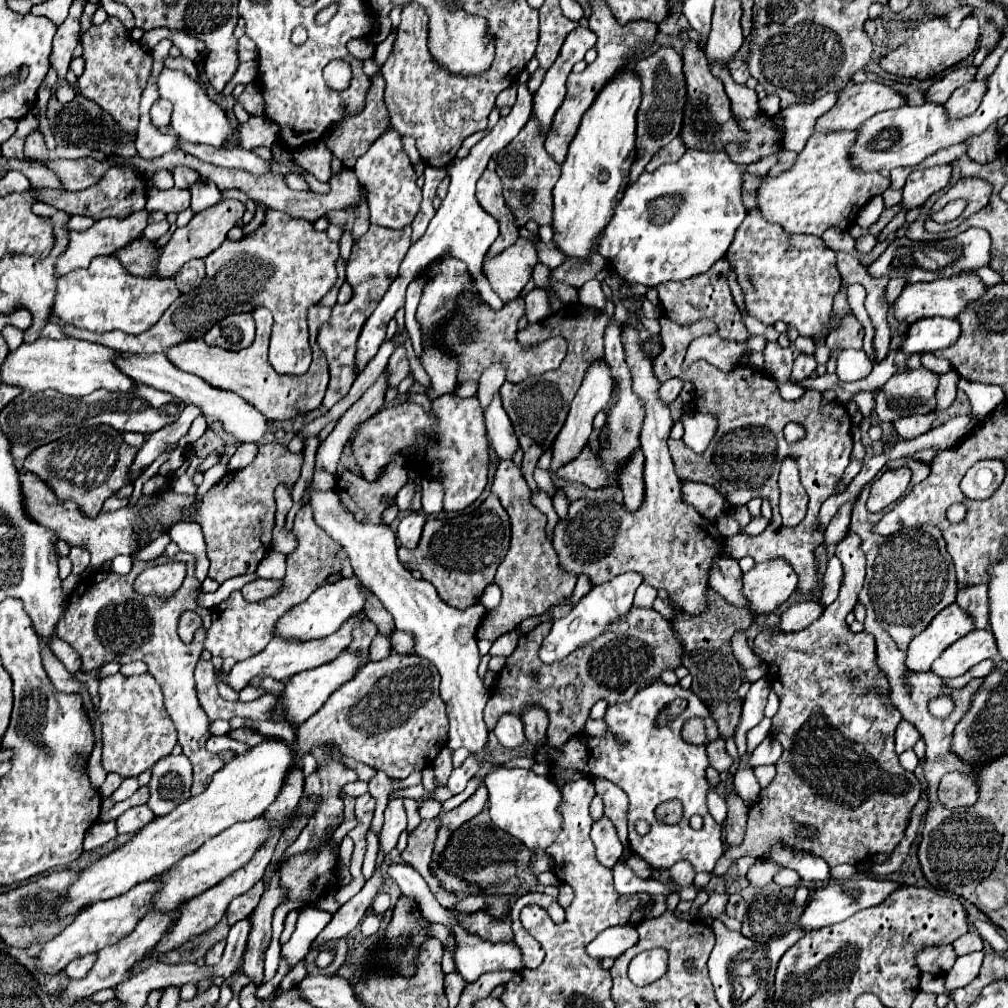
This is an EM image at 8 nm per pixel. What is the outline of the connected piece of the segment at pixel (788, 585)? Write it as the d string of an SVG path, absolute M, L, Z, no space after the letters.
M768 559L762 563L756 563L748 573L744 573L744 595L750 601L750 611L752 613L770 613L778 605L782 605L792 591L798 585L798 575L792 569L792 565L786 559Z

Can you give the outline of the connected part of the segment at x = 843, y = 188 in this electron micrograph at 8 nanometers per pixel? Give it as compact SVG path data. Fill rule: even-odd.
M816 131L806 147L800 151L798 159L796 159L796 165L786 171L784 175L778 175L778 177L768 177L762 185L760 185L760 191L758 191L758 209L760 213L764 215L766 221L770 223L778 223L782 225L788 233L808 233L808 235L822 235L826 231L826 227L830 225L838 225L842 229L848 229L858 211L874 197L874 195L880 195L888 189L888 183L880 173L866 173L858 167L852 165L852 157L850 157L850 149L854 147L856 143L856 137L858 137L858 131L828 131L828 133L822 133L822 131Z

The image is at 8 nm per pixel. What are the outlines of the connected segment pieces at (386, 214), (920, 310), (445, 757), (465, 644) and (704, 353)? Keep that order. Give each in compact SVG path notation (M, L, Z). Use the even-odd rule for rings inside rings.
M388 127L364 153L356 165L354 173L366 191L366 203L370 209L370 223L390 227L390 229L402 229L410 225L420 211L420 201L422 201L422 191L416 187L416 171L402 147L402 137L398 131Z
M962 273L954 277L938 277L936 281L930 283L906 285L904 291L900 293L900 299L896 301L896 317L908 325L922 317L934 317L934 315L956 319L962 311L966 311L970 303L980 299L984 293L986 293L986 285L978 277L978 273Z
M442 747L438 757L432 762L434 767L434 776L440 782L441 786L446 786L449 776L453 770L452 751L448 747Z
M336 491L326 493L312 493L310 505L314 509L314 519L328 531L328 535L346 549L354 575L362 579L362 583L382 601L382 605L394 617L396 629L406 631L414 637L414 651L420 657L430 659L442 675L440 695L446 703L448 719L450 719L450 733L448 733L448 747L452 751L464 747L472 755L484 753L488 743L488 729L482 719L482 711L486 701L490 699L488 689L478 677L478 665L482 655L476 647L476 629L478 621L484 615L484 607L480 603L454 609L446 605L436 589L428 581L412 579L410 571L406 571L398 557L396 557L396 537L388 525L360 525L340 507L336 499Z
M718 333L702 335L688 346L682 371L686 371L694 361L699 359L706 359L708 363L712 363L722 371L730 371L732 367L738 365L744 351L746 351L746 343L722 339Z

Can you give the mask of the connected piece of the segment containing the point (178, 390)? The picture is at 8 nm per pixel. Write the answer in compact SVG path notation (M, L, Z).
M124 353L122 357L116 359L116 363L136 383L150 385L160 391L168 391L168 393L176 395L178 399L182 399L186 405L196 405L204 417L216 417L218 421L222 421L224 431L242 443L244 441L260 441L260 437L264 437L264 433L268 429L268 419L260 411L256 411L256 407L248 405L248 401L244 401L240 395L234 395L232 391L216 389L216 387L208 385L206 381L202 381L200 377L180 371L176 365L172 365L168 361L168 357L164 353L154 353L154 355Z

